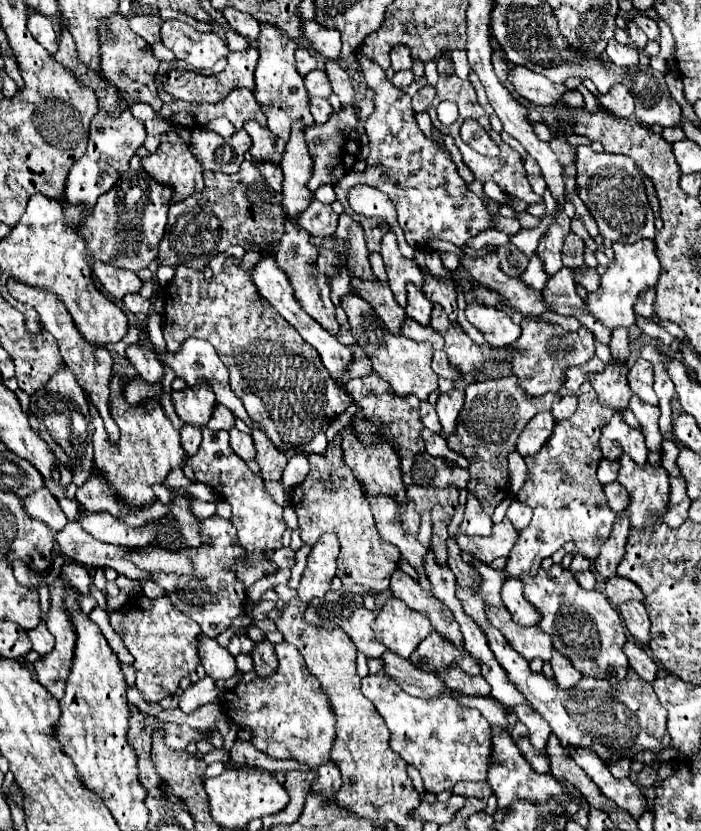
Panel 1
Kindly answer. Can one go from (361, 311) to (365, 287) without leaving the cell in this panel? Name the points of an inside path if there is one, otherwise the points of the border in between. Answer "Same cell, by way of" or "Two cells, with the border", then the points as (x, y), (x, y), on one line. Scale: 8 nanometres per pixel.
Two cells, with the border (358, 295), (375, 309), (379, 318), (384, 322), (384, 327), (387, 327), (392, 335), (402, 335)

